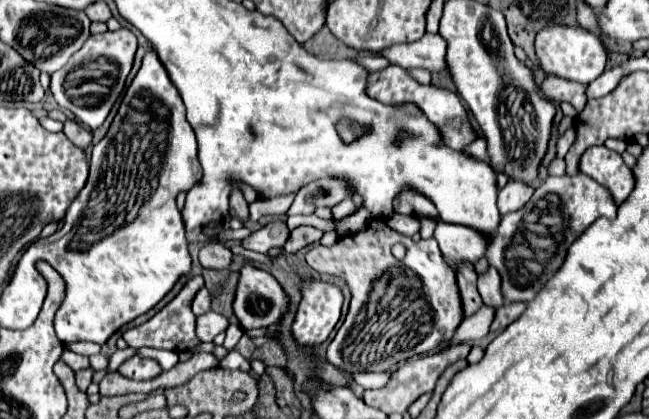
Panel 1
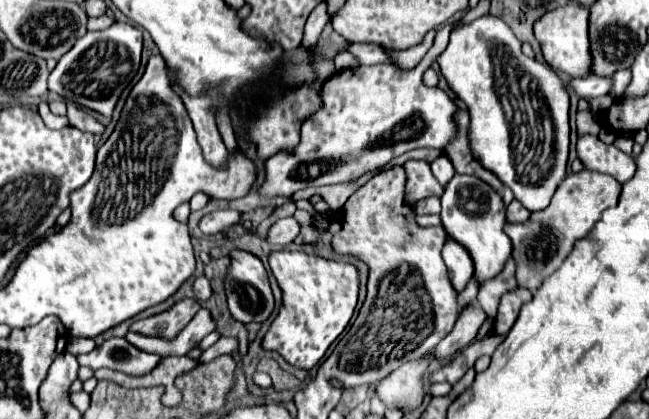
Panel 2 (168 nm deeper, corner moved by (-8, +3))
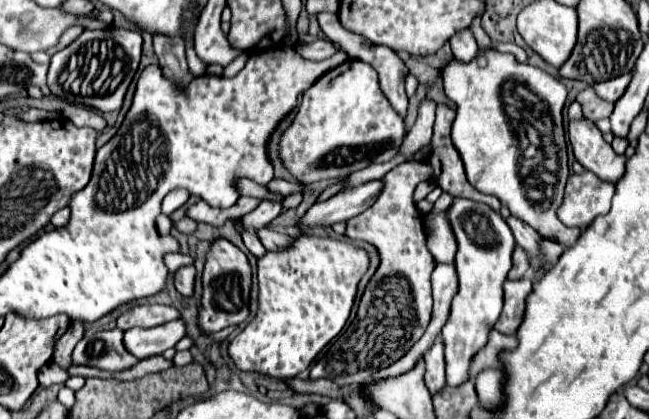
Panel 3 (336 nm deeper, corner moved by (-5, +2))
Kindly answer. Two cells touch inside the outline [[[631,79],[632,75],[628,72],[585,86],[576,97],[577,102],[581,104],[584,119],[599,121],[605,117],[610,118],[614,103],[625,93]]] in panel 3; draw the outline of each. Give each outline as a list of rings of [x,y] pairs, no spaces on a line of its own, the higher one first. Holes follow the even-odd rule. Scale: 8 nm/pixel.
[[[628,72],[607,81],[590,84],[589,86],[592,87],[594,93],[598,95],[600,99],[615,103],[625,93],[625,89],[627,89],[631,79],[632,75]]]
[[[589,85],[585,86],[576,98],[577,102],[581,104],[584,119],[589,121],[610,118],[614,109],[614,103],[600,99]]]

